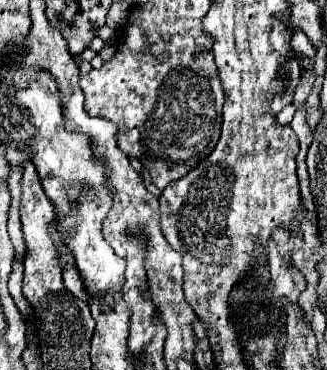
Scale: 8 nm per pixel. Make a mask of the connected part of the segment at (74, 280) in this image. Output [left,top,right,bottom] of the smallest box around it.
[63,267,89,301]

